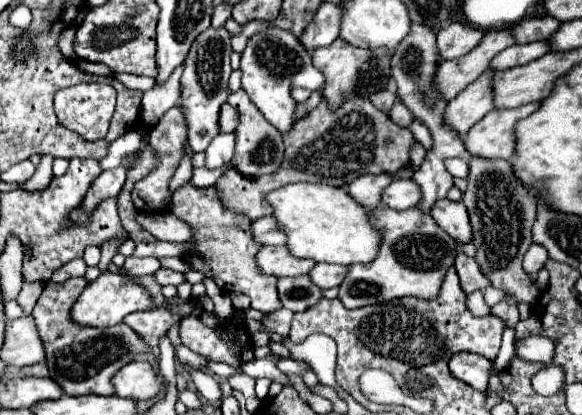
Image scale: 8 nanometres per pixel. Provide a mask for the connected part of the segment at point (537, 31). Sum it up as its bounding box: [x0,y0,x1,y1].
[511,16,561,44]

